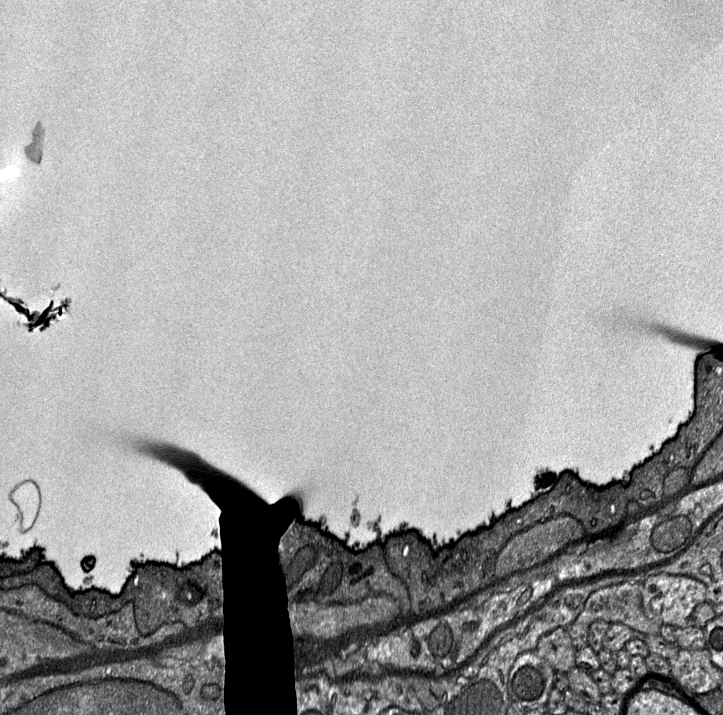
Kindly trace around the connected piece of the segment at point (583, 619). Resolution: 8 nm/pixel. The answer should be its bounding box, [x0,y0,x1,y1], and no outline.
[567,573,661,650]

